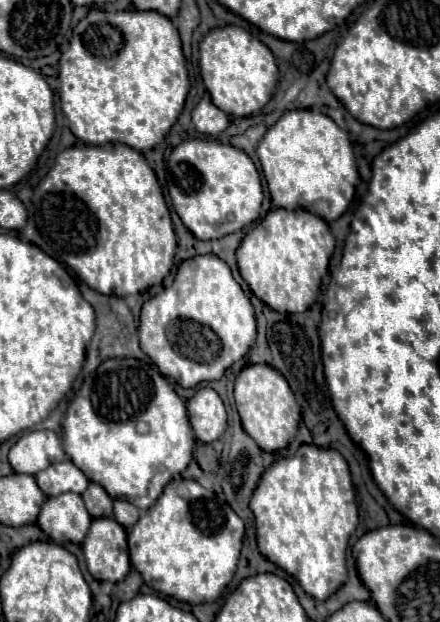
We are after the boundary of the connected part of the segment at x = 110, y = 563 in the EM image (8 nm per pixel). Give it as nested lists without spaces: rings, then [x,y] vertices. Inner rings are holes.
[[[94,518],[82,550],[88,572],[96,580],[120,582],[130,570],[126,530],[114,518]]]

